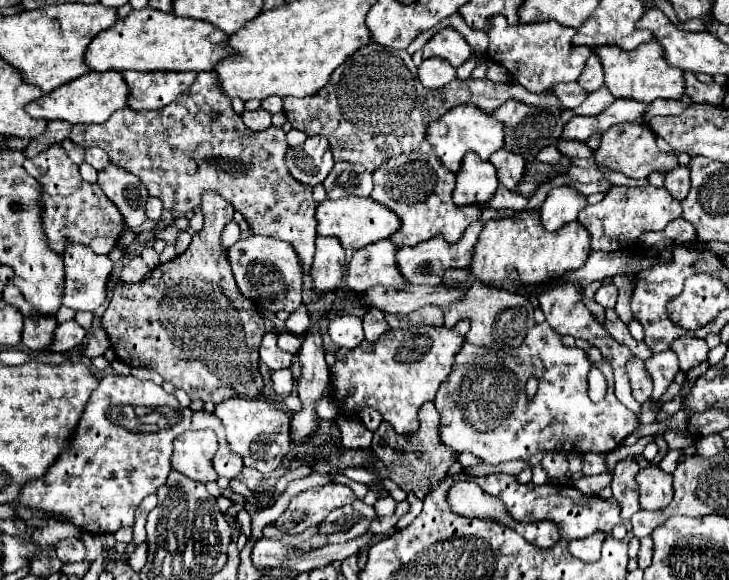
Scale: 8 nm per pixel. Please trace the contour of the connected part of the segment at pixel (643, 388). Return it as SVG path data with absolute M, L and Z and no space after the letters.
M630 358L626 362L626 372L630 376L630 386L632 386L632 396L642 404L652 398L652 378L640 358Z

